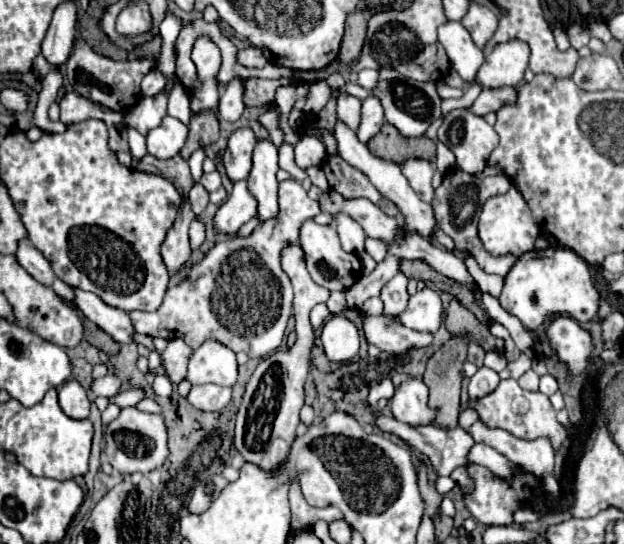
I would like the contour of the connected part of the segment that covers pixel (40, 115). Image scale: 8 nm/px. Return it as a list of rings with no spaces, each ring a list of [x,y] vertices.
[[[36,105],[36,109],[34,109],[34,125],[38,125],[38,127],[42,127],[46,133],[64,133],[66,129],[68,129],[68,125],[64,125],[62,121],[58,121],[58,123],[52,123],[50,119],[48,119],[48,107],[42,107],[42,105]]]

